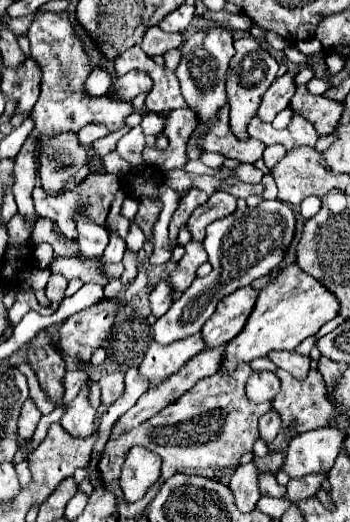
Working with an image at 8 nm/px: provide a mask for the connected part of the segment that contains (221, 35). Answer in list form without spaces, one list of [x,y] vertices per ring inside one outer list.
[[[211,27],[211,29],[199,29],[195,31],[191,37],[187,37],[181,45],[181,63],[175,69],[175,75],[181,83],[181,91],[183,97],[187,101],[187,105],[197,113],[197,117],[201,117],[197,131],[193,133],[189,147],[187,147],[187,155],[195,157],[201,155],[203,151],[195,147],[195,139],[205,135],[207,129],[207,119],[213,117],[213,113],[217,113],[217,109],[221,109],[223,103],[227,103],[225,97],[225,73],[229,67],[229,61],[233,57],[235,49],[233,49],[233,33],[227,27]]]

